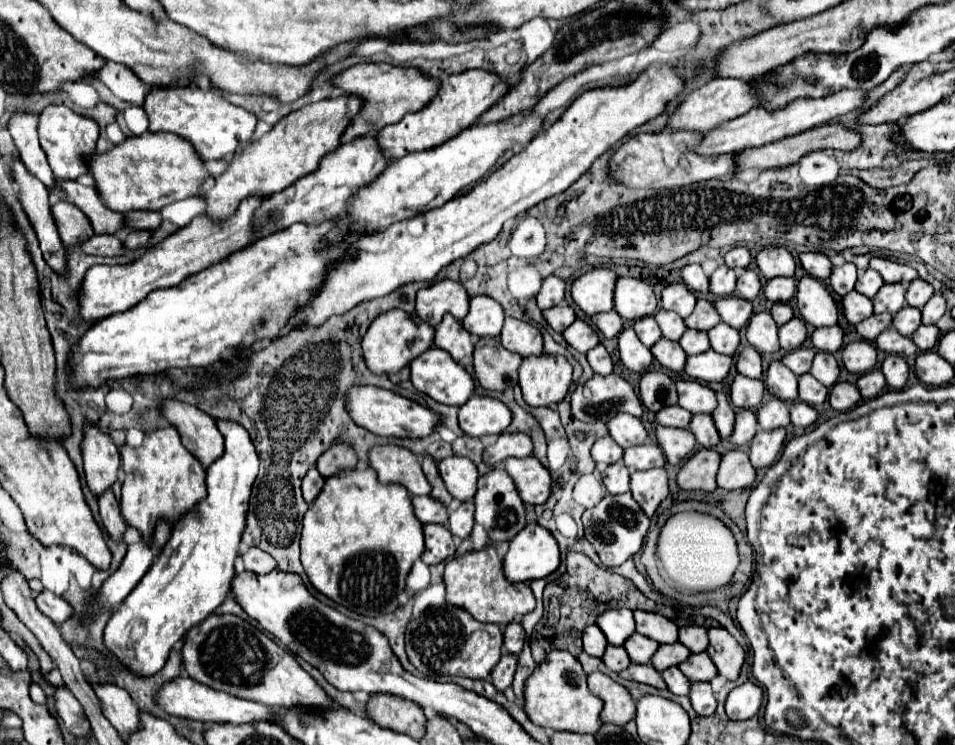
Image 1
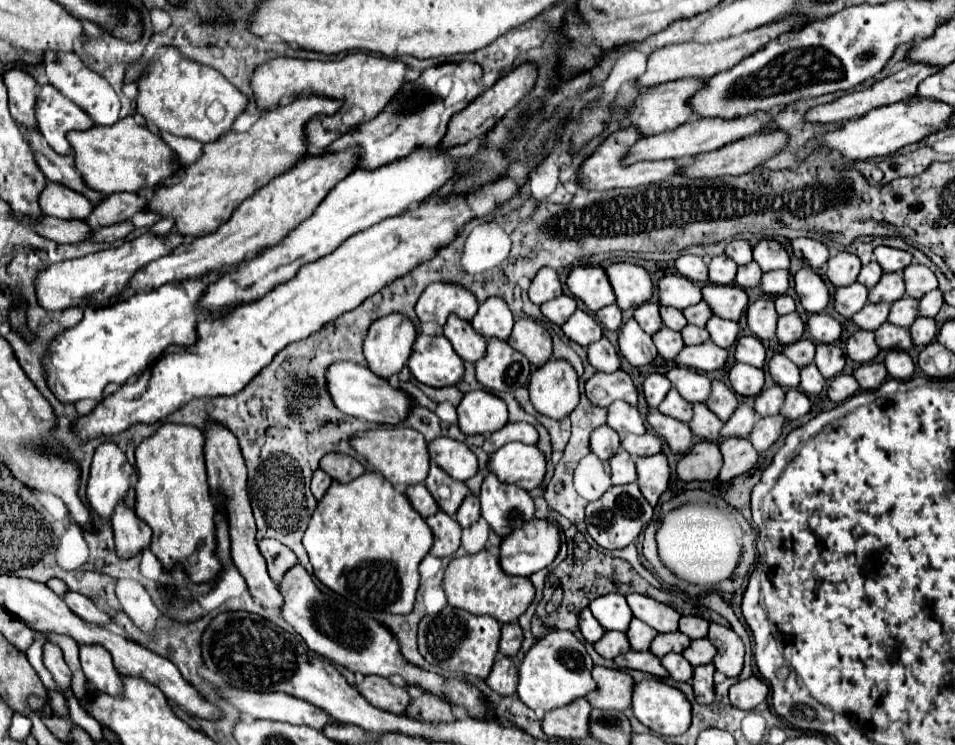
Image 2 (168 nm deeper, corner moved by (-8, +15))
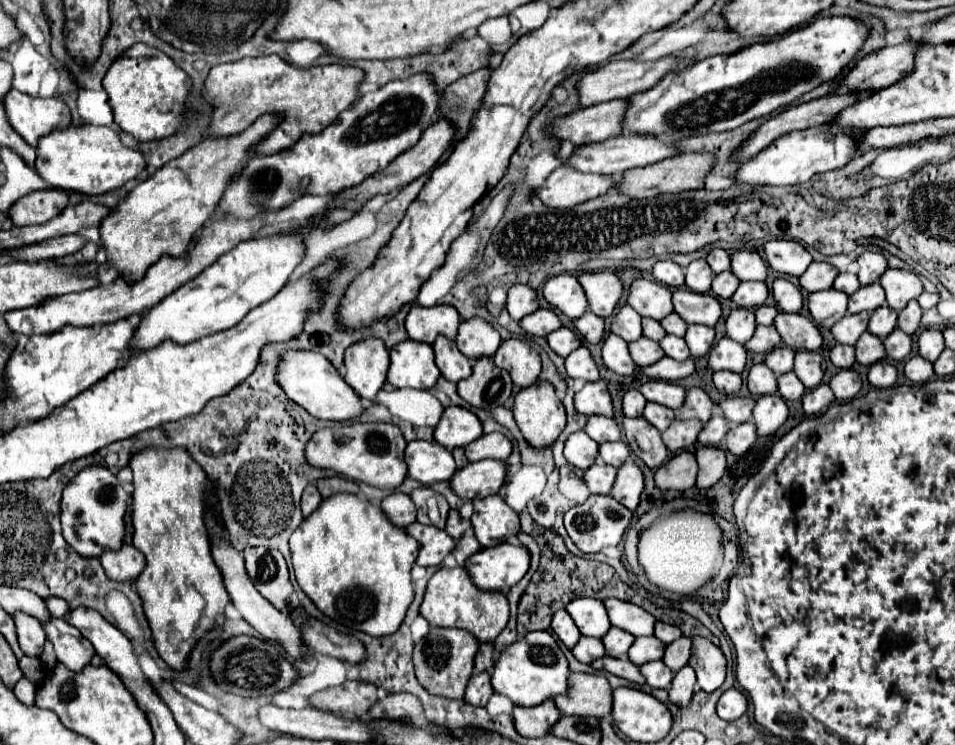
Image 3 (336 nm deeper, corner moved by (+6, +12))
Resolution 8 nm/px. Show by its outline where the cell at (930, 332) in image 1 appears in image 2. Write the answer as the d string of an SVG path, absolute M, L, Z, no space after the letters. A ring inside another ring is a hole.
M919 316L919 318L911 324L909 332L911 332L913 344L915 344L915 346L919 346L919 348L923 348L925 344L929 344L929 342L933 342L933 340L935 340L937 324L935 324L935 320L933 320L933 318L921 318L921 316Z

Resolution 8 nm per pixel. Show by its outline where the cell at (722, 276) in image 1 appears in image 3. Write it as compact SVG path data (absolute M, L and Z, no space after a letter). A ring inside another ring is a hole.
M697 259L697 261L689 263L689 267L685 269L685 283L691 291L697 291L697 293L709 293L711 291L713 271L705 259Z

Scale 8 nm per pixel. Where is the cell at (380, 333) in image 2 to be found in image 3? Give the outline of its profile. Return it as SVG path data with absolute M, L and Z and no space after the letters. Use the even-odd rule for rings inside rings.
M367 337L361 339L359 343L351 345L345 351L345 381L349 385L355 387L355 391L363 397L363 399L373 399L377 395L377 391L383 387L385 379L387 379L387 369L389 369L389 351L383 343L383 339L377 337Z

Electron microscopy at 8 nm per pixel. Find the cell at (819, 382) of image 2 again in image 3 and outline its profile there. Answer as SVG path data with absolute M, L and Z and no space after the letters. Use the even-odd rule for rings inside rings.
M789 371L789 373L785 373L785 375L779 375L777 383L779 383L779 395L781 395L783 399L787 399L787 401L797 401L797 399L801 399L803 393L805 393L803 383L799 381L799 377L797 377L793 371Z

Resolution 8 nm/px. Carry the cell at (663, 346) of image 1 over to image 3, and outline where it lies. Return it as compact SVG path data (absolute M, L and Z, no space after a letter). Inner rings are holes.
M641 337L633 343L629 343L629 351L631 351L631 357L637 365L641 367L647 367L647 365L653 365L657 363L659 359L665 357L665 353L661 351L661 345L653 339L647 339L647 337Z

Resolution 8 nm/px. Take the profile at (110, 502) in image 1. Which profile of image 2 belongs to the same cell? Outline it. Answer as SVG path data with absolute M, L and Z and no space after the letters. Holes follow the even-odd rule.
M119 504L111 522L115 534L115 552L119 558L127 560L149 548L151 534L153 534L151 528L125 504Z

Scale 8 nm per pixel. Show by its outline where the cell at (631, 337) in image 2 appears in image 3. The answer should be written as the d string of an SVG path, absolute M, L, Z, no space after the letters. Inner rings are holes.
M613 333L603 343L603 361L611 371L619 375L631 375L635 371L635 361L627 345L629 343L625 339L619 339L619 335Z

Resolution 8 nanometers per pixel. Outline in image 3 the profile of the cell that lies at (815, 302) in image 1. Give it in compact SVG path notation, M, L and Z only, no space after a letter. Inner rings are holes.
M775 279L773 297L777 301L777 307L785 313L799 313L803 307L801 289L787 279Z

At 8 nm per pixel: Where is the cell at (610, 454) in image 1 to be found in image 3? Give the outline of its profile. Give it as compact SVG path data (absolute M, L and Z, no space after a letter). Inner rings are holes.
M577 431L569 435L569 439L565 441L565 457L577 469L587 471L595 463L597 455L599 445L585 431Z

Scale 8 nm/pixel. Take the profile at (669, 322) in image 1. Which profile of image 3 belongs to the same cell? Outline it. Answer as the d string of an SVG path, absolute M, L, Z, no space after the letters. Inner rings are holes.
M645 317L645 319L643 319L643 335L649 337L649 339L655 339L655 341L661 341L667 333L665 333L663 325L661 325L657 319Z

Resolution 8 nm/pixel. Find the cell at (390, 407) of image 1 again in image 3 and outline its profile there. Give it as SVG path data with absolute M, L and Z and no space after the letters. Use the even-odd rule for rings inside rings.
M287 351L279 363L277 383L281 383L289 399L299 403L317 419L349 421L349 419L359 419L365 411L361 397L353 391L353 387L347 385L343 375L321 353Z

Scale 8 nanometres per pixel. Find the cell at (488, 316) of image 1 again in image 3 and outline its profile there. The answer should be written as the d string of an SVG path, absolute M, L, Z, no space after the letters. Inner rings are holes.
M471 317L467 321L461 321L455 343L463 355L475 361L483 355L493 357L501 343L501 337L491 323L481 317Z

